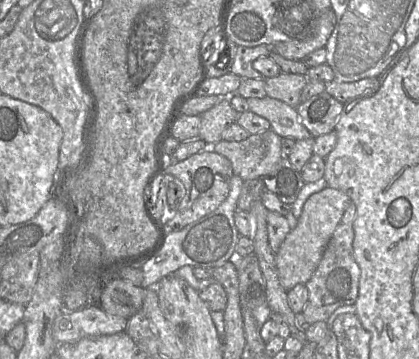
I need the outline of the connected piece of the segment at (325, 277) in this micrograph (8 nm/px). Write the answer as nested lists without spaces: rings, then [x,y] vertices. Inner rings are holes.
[[[351,201],[330,238],[317,269],[305,284],[309,294],[308,301],[302,313],[309,324],[319,321],[327,322],[337,308],[346,305],[355,305],[359,292],[360,279],[360,268],[355,261],[353,250],[353,222],[355,215],[356,206]]]

